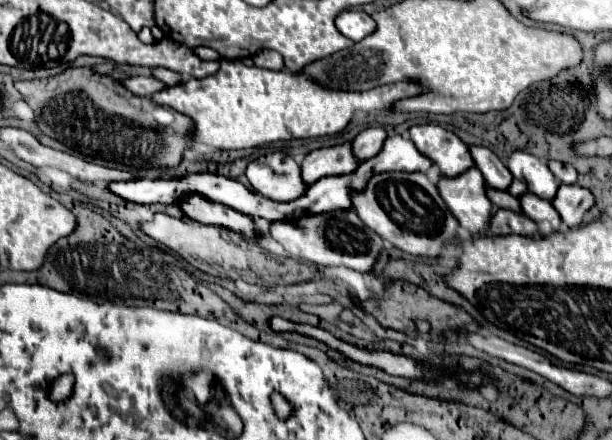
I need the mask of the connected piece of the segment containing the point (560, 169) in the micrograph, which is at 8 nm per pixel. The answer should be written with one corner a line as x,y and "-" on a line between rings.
551,159
547,165
549,165
551,173
553,173
561,183
575,183
575,181
577,181
577,171
575,171
573,165
561,163
561,161
553,161
553,159

